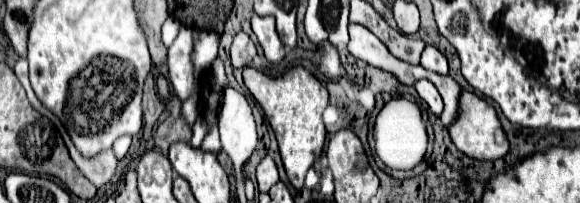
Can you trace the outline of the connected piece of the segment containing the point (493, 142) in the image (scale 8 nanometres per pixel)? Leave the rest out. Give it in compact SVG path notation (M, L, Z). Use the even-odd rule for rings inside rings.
M462 90L460 98L458 98L458 108L460 110L456 114L456 120L448 126L450 138L456 144L456 148L460 152L472 156L472 158L478 158L478 160L502 158L508 152L508 140L506 140L506 134L504 134L504 130L500 126L500 120L496 116L494 106L488 104L486 100L482 100L480 96Z

